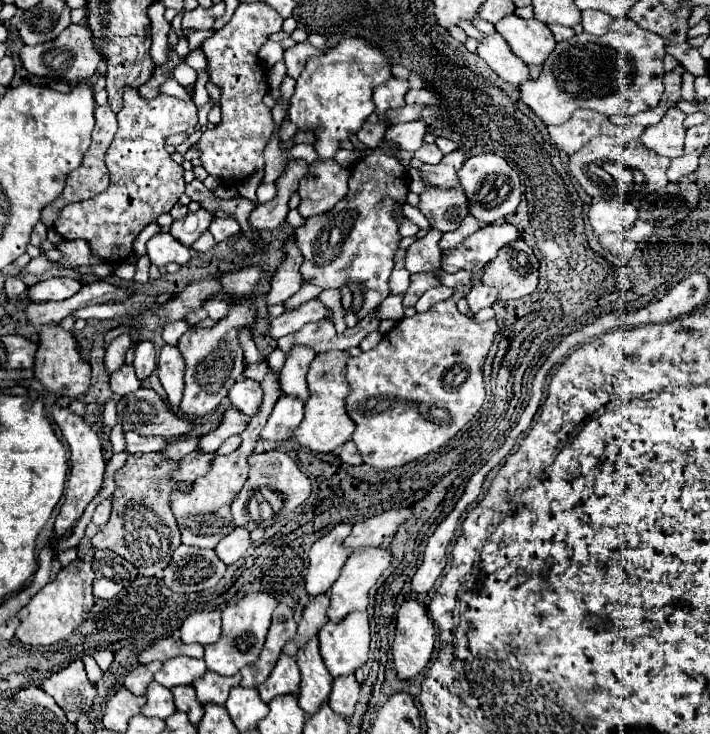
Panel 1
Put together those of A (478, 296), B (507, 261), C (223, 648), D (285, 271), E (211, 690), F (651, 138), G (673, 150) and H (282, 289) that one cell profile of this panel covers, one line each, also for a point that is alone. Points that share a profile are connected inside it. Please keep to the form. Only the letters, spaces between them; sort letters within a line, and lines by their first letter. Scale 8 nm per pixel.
A
B
C
D H
E
F G

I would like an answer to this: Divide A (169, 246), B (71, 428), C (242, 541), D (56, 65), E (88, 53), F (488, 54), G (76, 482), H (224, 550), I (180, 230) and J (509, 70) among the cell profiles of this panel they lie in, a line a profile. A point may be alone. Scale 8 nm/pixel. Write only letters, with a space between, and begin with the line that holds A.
A
B G
C H
D E
F J
I

